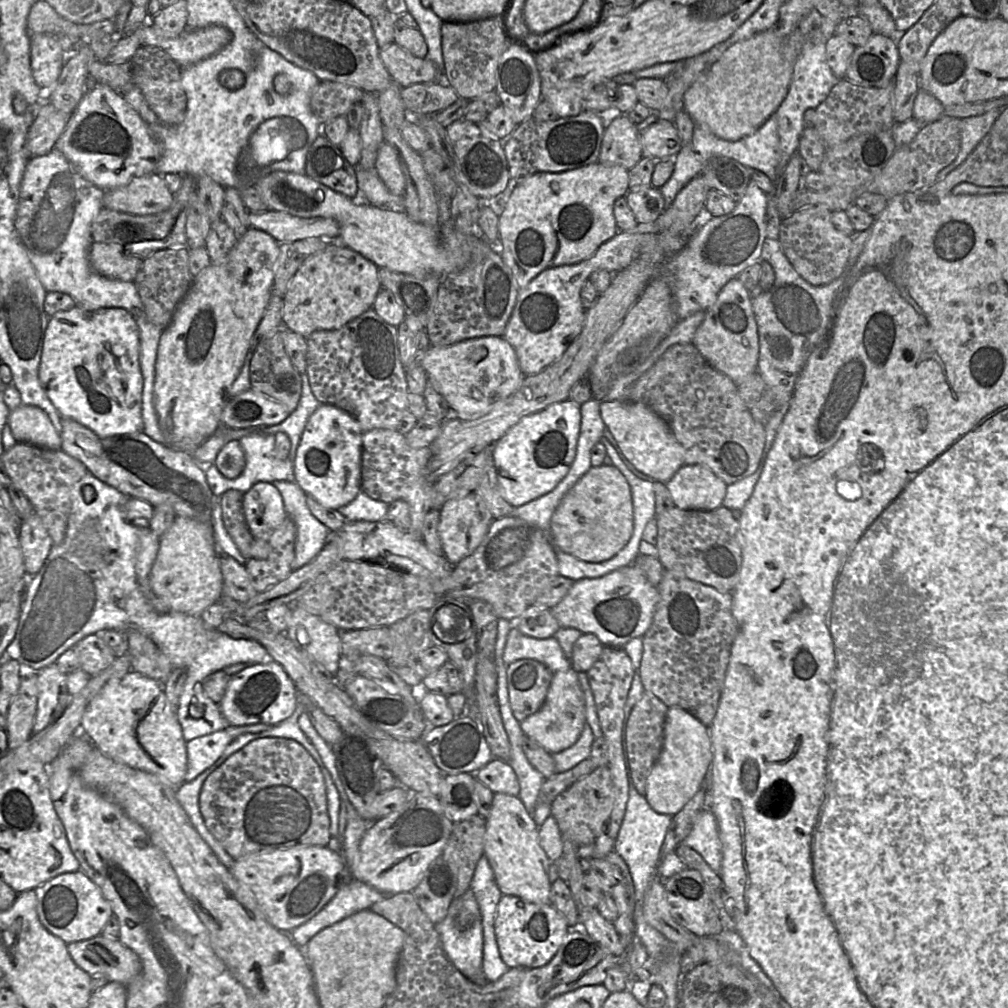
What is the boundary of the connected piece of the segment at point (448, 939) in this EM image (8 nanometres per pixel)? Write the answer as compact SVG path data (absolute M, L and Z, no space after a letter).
M468 889L462 896L454 898L446 917L436 924L443 948L449 960L466 978L478 985L488 983L483 971L483 927L479 906L474 893Z

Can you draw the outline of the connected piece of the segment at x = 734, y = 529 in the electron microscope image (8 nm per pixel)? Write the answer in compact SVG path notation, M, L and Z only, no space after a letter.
M720 506L715 510L683 510L676 507L655 516L657 523L657 558L664 570L678 572L684 577L732 593L740 573L740 524L731 510Z

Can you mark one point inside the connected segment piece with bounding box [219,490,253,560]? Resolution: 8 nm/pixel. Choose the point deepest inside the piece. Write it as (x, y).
(230, 501)

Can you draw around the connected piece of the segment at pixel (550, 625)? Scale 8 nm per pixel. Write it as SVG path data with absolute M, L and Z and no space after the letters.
M529 606L514 622L514 625L526 636L545 639L554 636L560 625L548 607Z

